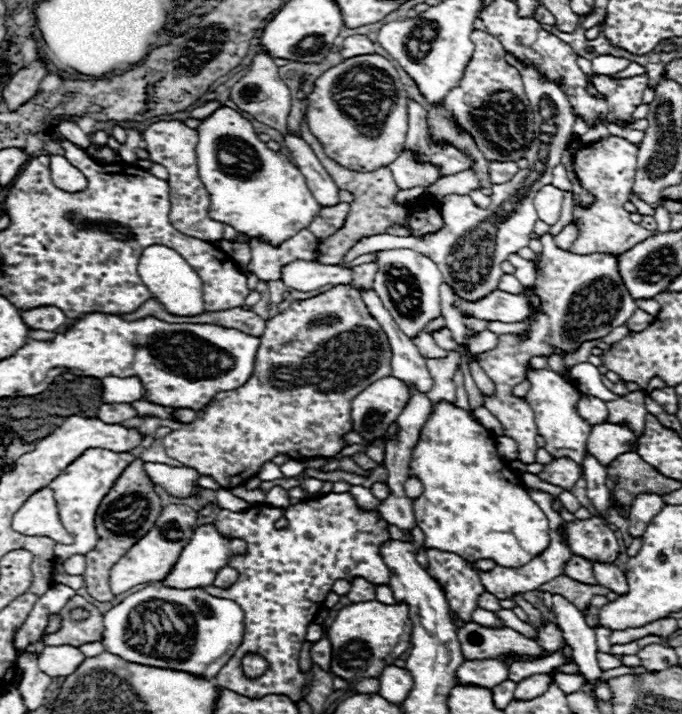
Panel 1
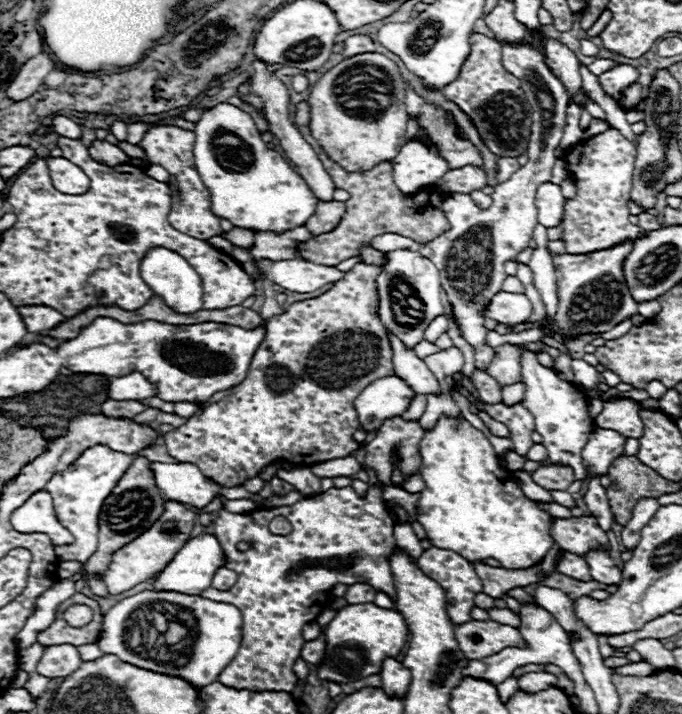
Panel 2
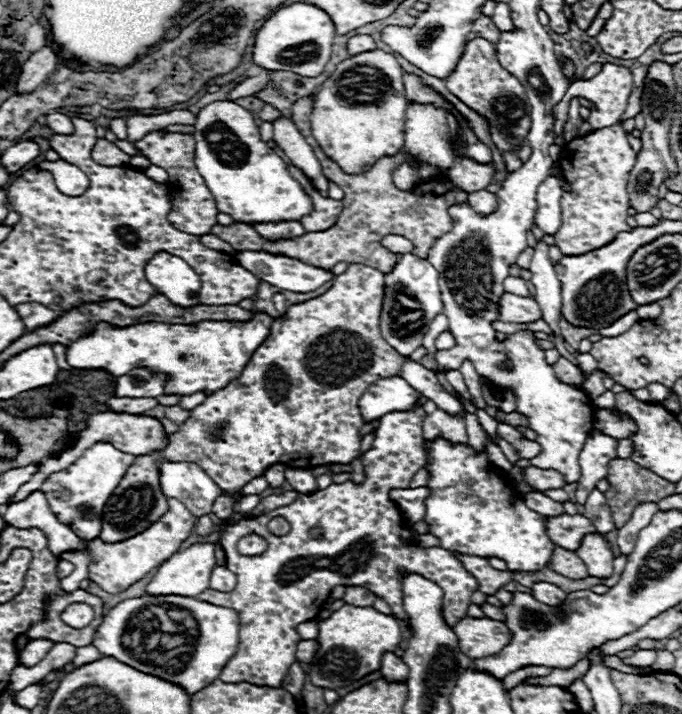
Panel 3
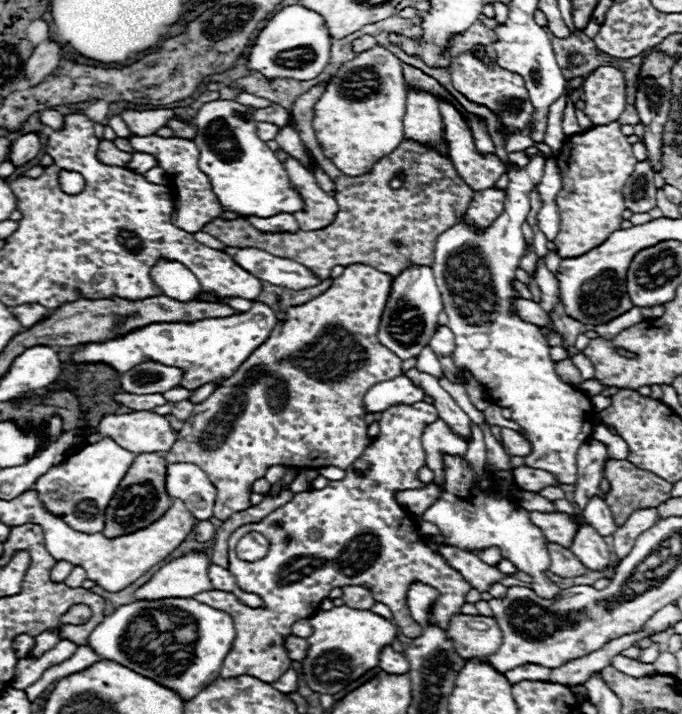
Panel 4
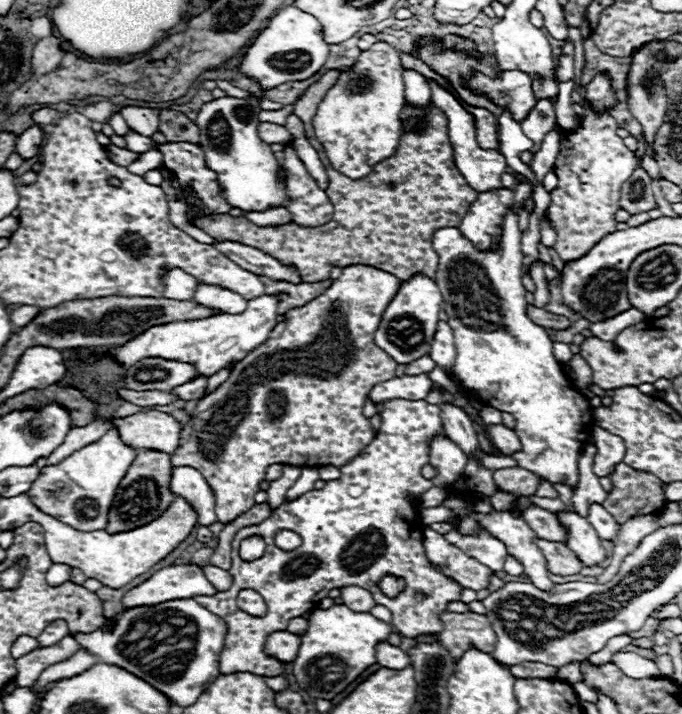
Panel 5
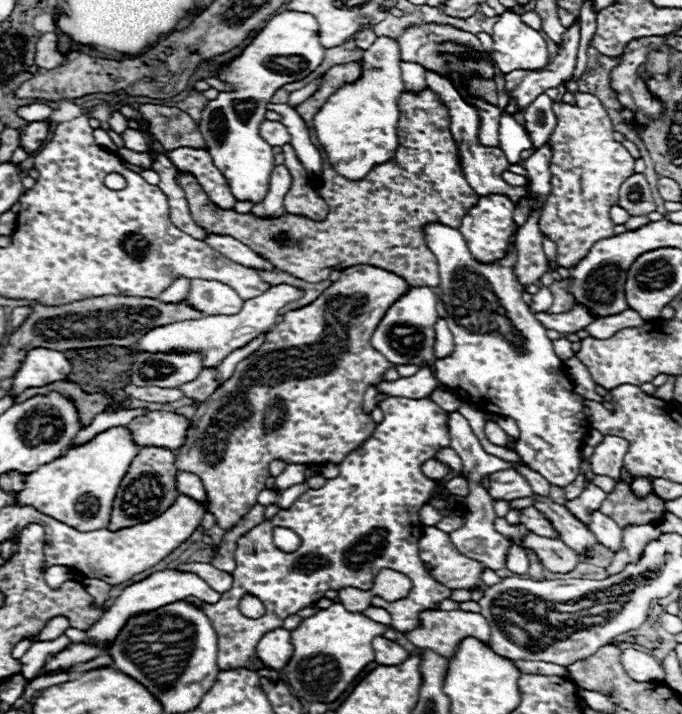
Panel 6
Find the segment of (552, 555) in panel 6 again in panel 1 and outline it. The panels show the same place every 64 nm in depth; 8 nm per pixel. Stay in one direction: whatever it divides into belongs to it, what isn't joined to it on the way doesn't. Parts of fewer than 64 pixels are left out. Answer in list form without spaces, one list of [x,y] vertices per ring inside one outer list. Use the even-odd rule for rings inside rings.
[[[572,554],[572,558],[566,562],[564,574],[570,576],[572,580],[578,580],[584,584],[596,584],[594,572],[592,572],[592,562],[582,556],[576,556],[576,554]]]

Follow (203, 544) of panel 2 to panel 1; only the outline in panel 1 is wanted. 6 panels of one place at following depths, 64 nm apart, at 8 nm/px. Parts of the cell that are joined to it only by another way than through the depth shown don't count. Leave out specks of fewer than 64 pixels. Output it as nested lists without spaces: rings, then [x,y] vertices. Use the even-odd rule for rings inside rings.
[[[200,526],[194,530],[194,536],[184,546],[184,550],[180,552],[170,574],[160,584],[168,586],[168,588],[178,588],[178,590],[212,586],[216,572],[228,564],[230,554],[246,554],[246,552],[247,544],[244,540],[228,540],[228,538],[222,538],[214,526]]]

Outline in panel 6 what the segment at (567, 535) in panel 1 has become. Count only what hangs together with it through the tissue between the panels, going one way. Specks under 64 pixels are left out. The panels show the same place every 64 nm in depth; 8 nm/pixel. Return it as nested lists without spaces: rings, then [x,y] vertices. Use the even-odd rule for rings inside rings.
[[[528,506],[528,508],[520,510],[520,522],[530,532],[536,532],[538,536],[558,536],[556,530],[550,526],[550,522],[534,506]]]

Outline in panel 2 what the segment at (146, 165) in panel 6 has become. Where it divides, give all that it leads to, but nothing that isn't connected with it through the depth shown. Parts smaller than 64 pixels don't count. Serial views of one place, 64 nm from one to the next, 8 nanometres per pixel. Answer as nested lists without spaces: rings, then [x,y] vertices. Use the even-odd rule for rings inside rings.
[[[94,140],[90,146],[90,156],[100,162],[100,164],[108,164],[108,166],[116,166],[116,164],[126,164],[130,162],[130,158],[114,144],[106,142],[106,140]]]

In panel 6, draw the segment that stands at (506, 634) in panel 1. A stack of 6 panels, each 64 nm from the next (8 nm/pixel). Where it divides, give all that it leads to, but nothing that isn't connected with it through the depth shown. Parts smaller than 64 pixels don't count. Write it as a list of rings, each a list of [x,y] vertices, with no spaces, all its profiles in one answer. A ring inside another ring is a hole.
[[[424,610],[420,612],[418,628],[404,632],[404,638],[416,648],[430,648],[446,658],[456,654],[458,644],[466,636],[490,642],[490,628],[484,616],[464,610]]]

